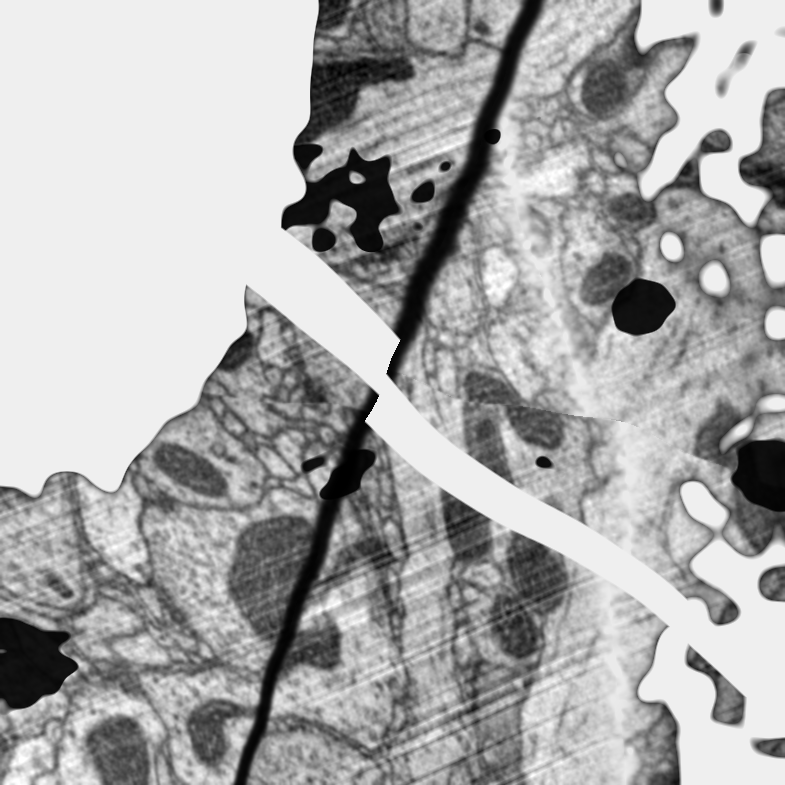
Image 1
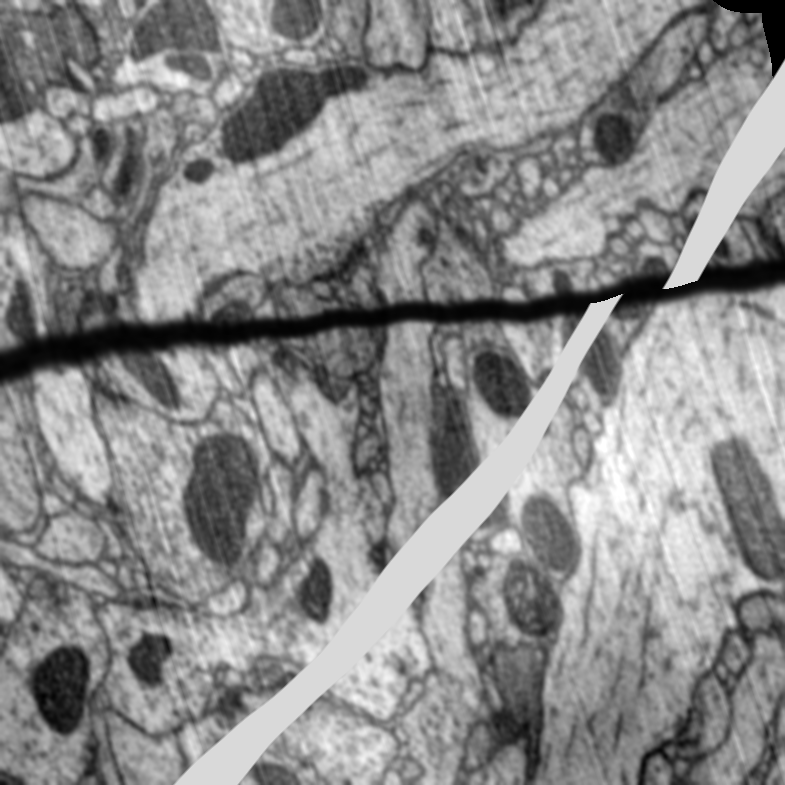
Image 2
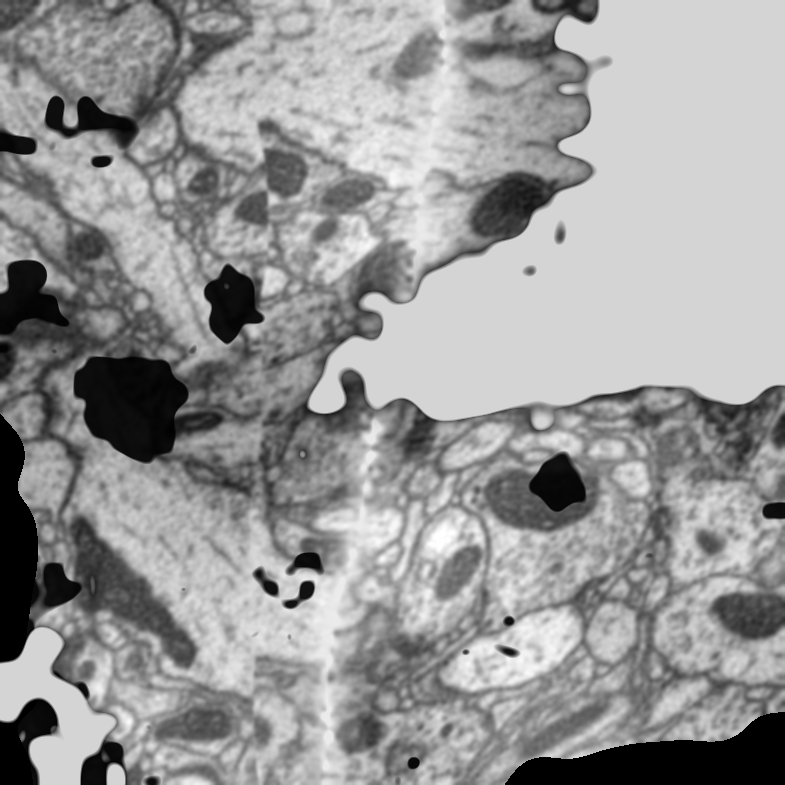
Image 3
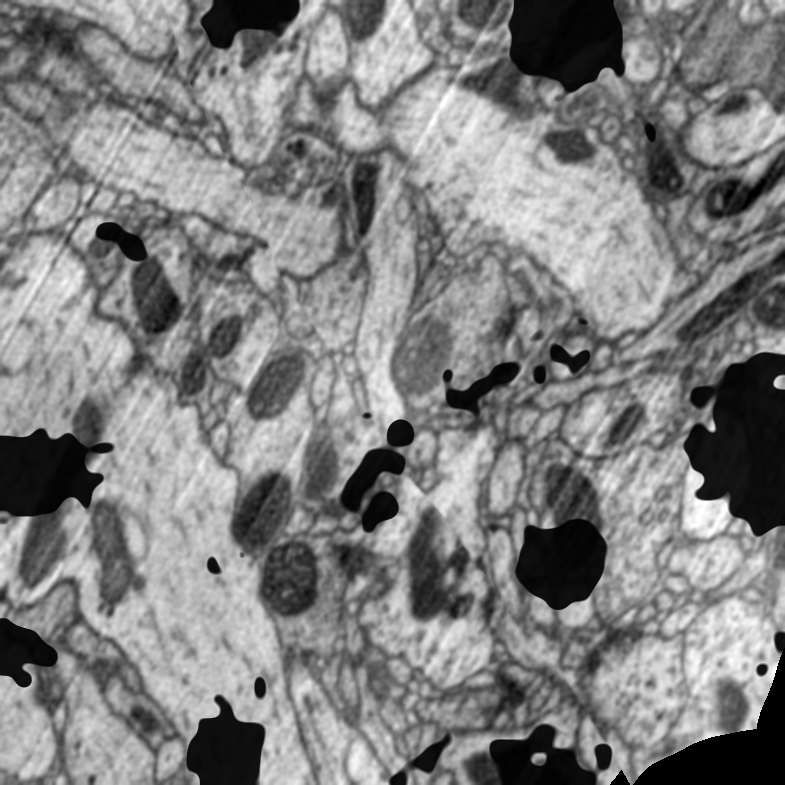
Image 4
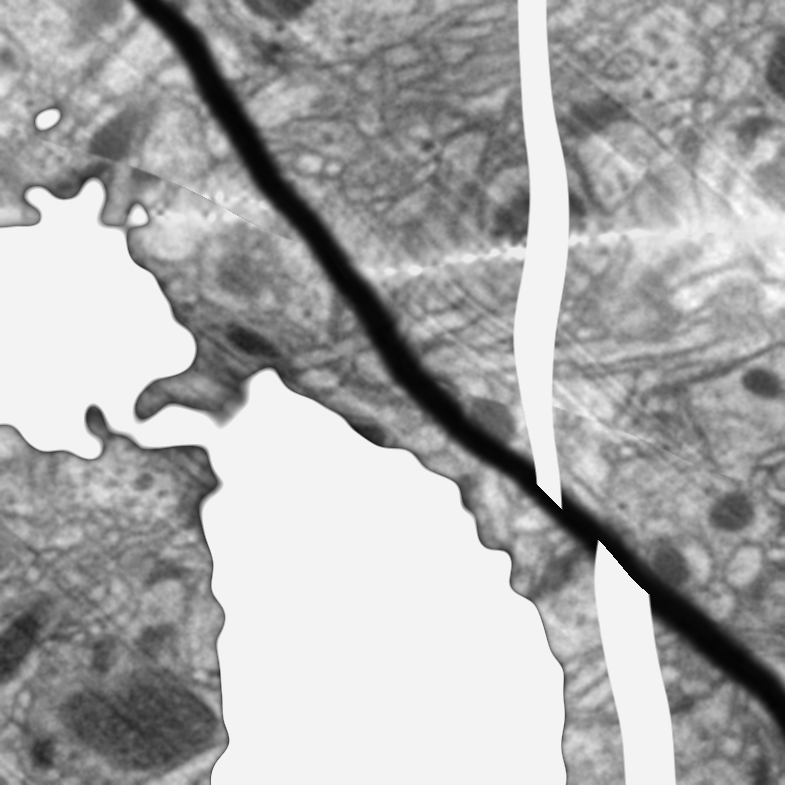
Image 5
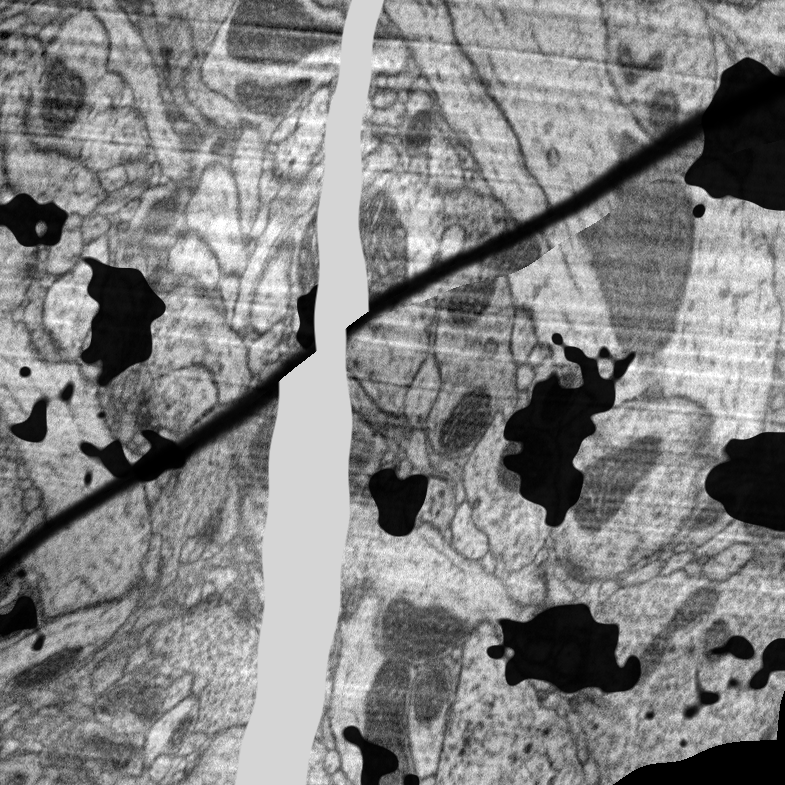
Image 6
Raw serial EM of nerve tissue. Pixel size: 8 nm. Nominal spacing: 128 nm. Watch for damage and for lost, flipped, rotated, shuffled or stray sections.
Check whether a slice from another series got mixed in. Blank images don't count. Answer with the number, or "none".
5

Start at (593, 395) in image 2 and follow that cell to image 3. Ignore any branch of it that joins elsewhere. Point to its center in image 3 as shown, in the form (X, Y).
(353, 191)

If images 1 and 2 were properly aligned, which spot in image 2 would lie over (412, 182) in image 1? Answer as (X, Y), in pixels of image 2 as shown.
(378, 199)

